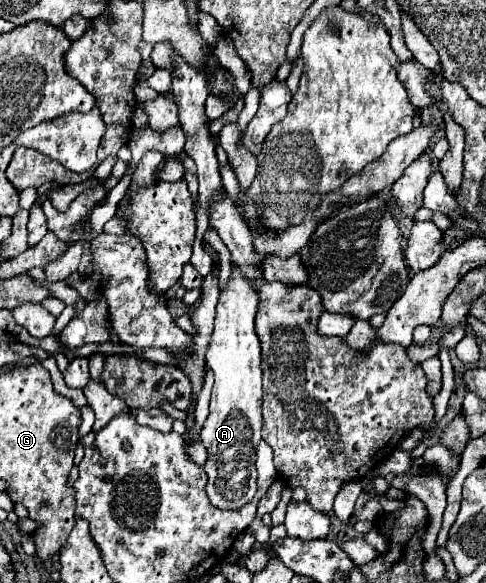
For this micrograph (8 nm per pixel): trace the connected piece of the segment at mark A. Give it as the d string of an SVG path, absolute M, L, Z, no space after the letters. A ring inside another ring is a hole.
M233 264L231 280L219 294L215 330L211 334L205 362L215 374L209 418L201 430L201 442L207 448L205 472L209 476L207 494L213 506L237 510L253 500L257 490L255 444L261 440L261 346L255 334L257 286Z

